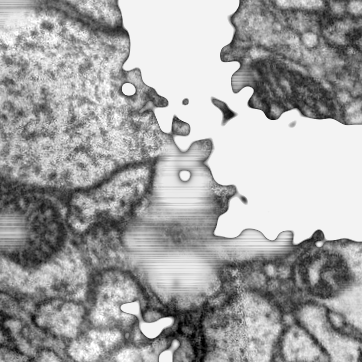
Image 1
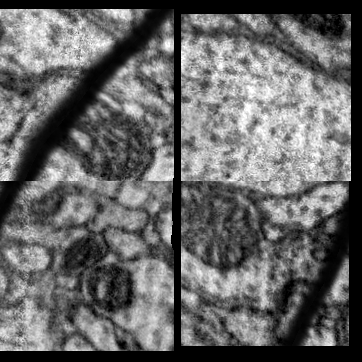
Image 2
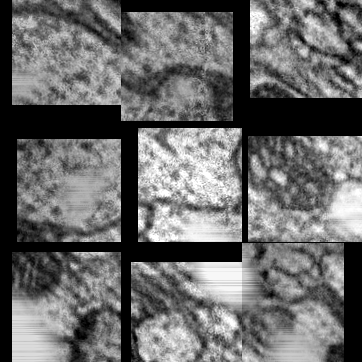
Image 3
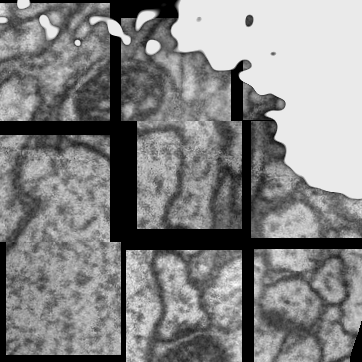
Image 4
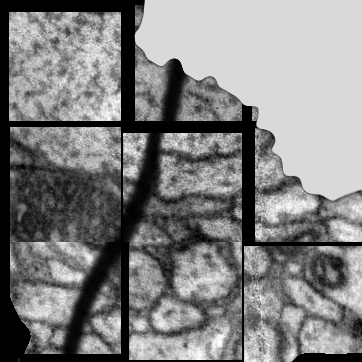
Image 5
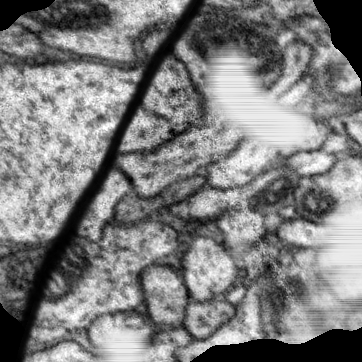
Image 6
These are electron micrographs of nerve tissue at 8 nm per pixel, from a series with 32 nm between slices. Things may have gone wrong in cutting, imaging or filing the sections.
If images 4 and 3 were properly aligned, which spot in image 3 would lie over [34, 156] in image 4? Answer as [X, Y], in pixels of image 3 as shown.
[199, 86]

